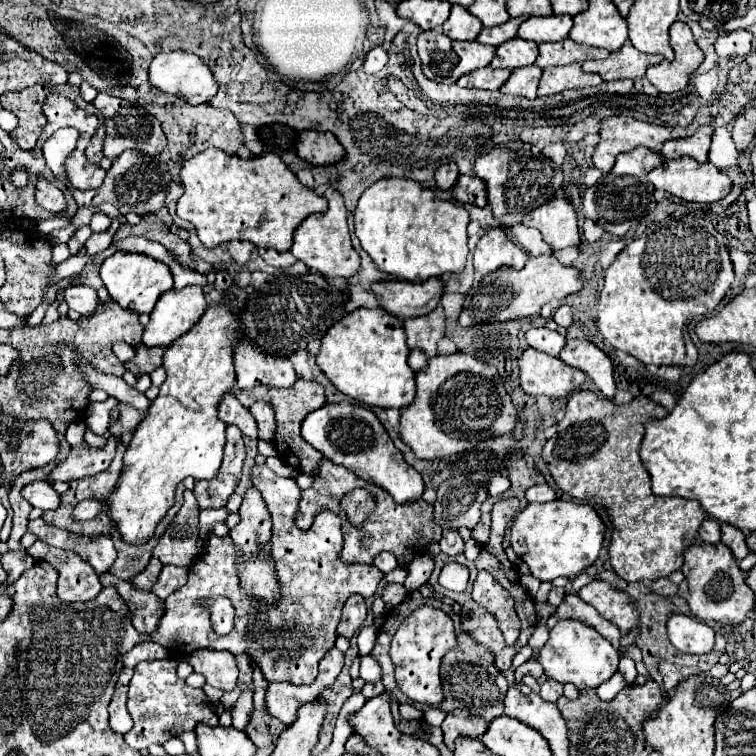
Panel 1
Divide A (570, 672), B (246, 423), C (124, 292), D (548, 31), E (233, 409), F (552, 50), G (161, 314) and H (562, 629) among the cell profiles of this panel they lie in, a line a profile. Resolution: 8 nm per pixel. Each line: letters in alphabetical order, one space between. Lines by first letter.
A H
B E
C
D
F
G

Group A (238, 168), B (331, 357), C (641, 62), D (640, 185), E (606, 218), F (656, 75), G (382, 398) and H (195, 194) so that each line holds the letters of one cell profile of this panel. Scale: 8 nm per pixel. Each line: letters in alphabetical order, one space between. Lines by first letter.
A H
B G
C
D E
F

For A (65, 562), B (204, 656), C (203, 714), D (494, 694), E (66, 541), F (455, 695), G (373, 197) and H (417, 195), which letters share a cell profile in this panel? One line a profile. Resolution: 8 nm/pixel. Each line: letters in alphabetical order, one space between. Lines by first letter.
A
B
C
D F
E
G H

